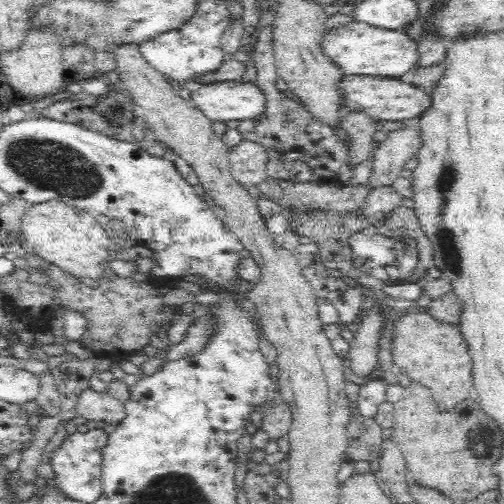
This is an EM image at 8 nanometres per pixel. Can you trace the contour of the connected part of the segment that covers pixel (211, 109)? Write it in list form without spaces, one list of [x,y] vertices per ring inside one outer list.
[[[240,80],[201,84],[196,90],[190,91],[189,102],[212,122],[230,122],[256,116],[263,110],[265,98],[253,83]]]

